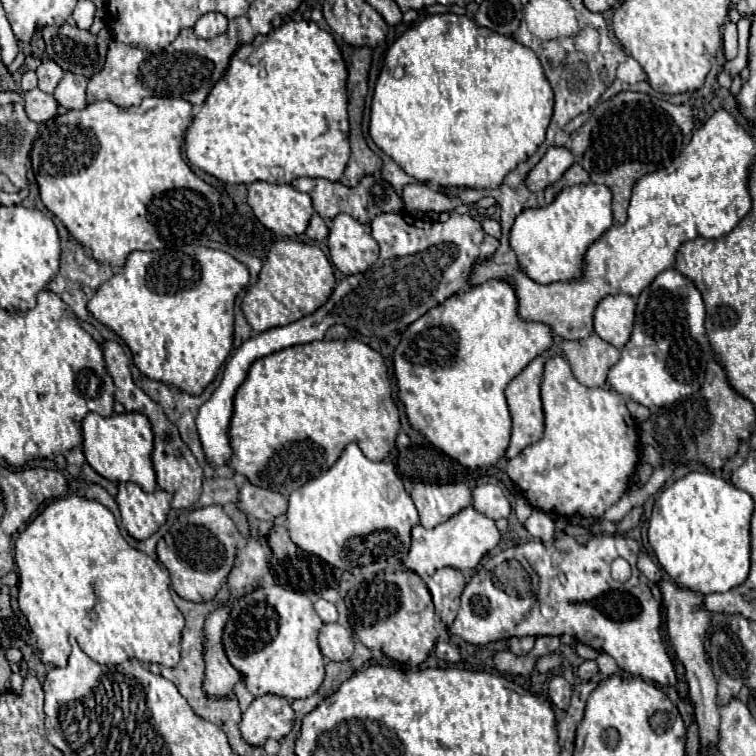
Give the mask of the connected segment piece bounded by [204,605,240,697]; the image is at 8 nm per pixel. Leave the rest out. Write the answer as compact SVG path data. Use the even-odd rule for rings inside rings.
M224 605L224 607L216 609L204 625L204 635L206 635L206 683L204 683L204 691L210 697L232 695L234 683L240 681L240 673L226 661L226 655L222 653L222 625L226 623L228 613L230 613L230 607Z

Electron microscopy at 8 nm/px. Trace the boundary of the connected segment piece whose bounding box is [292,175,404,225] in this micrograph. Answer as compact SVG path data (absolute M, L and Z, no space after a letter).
M368 175L364 177L356 187L344 187L342 183L336 183L336 181L328 181L328 179L308 179L308 177L302 177L302 179L294 179L292 181L292 187L296 191L302 191L302 193L308 193L312 197L312 205L314 205L314 211L322 217L322 219L334 219L338 213L348 213L352 215L358 223L362 225L368 225L376 215L380 213L400 213L404 207L402 207L402 199L400 195L386 183L382 181L380 177L374 177L374 175Z

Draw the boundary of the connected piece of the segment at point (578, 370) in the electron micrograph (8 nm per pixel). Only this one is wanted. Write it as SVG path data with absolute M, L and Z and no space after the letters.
M592 333L586 339L562 341L562 353L572 365L574 377L586 387L604 387L608 369L618 361L620 351Z

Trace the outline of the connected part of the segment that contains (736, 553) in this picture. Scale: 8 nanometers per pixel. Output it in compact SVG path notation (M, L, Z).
M692 471L664 489L654 503L648 541L662 569L682 587L702 595L726 593L746 581L750 571L752 497L714 475Z

